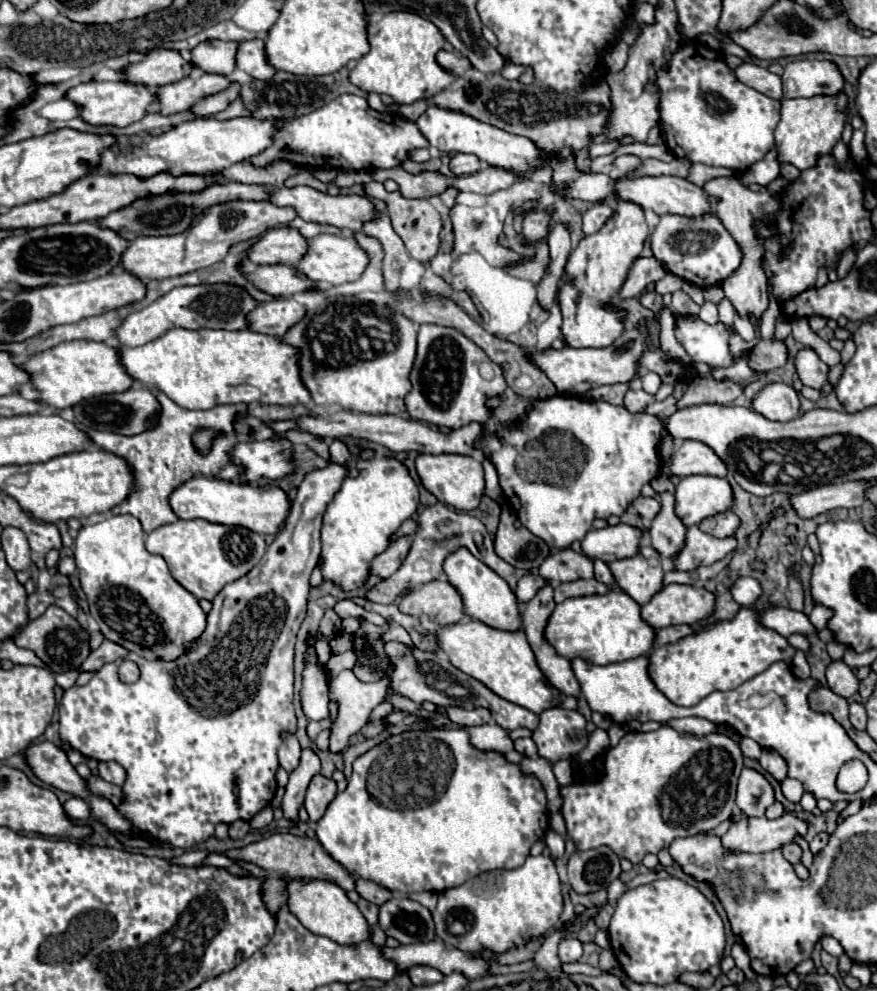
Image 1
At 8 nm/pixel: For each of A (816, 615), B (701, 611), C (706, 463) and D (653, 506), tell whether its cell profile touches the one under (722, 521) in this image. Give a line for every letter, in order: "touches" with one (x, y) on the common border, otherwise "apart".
A: apart
B: apart
C: apart
D: apart

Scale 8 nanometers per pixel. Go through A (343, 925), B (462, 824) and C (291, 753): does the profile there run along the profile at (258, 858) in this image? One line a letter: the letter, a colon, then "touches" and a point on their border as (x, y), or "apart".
A: touches (322, 879)
B: touches (333, 857)
C: apart

